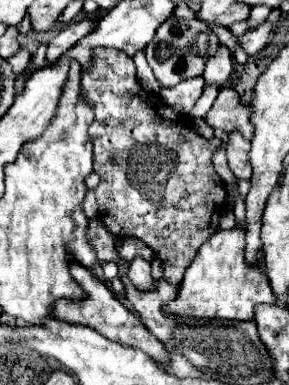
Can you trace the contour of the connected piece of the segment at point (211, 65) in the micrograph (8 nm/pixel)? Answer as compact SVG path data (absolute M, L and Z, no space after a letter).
M219 46L217 54L211 56L207 60L207 64L205 64L205 72L203 72L205 86L217 86L217 88L221 88L227 82L231 70L233 70L233 58L231 58L231 54L229 54L227 48Z

